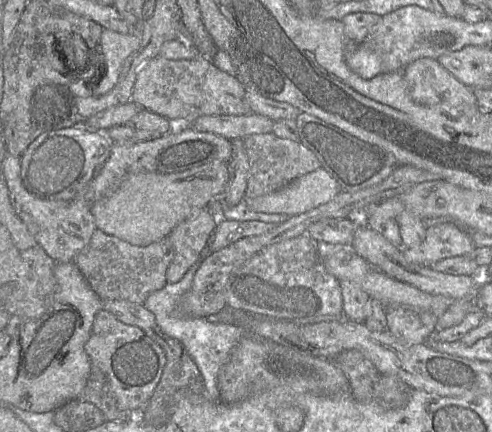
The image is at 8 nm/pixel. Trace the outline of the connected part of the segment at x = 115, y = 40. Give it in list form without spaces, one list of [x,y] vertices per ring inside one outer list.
[[[102,30],[100,45],[107,70],[105,76],[91,87],[97,95],[110,92],[120,76],[124,62],[140,48],[141,40],[137,32],[121,34],[112,30]]]

